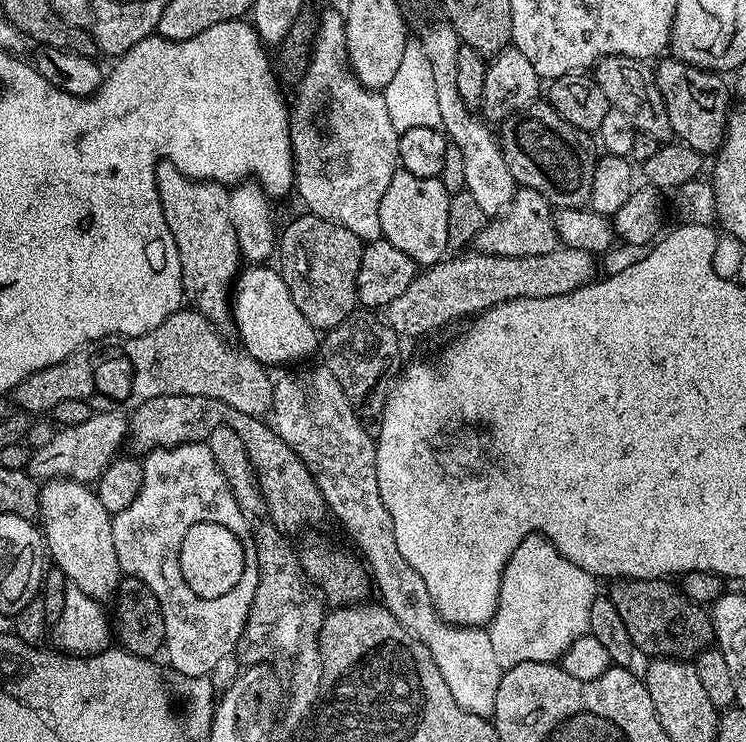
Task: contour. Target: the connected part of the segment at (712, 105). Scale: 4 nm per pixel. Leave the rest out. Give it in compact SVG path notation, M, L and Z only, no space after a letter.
M675 58L667 59L659 61L661 64L654 71L654 79L656 89L664 99L673 137L701 154L715 154L724 141L730 111L728 88L724 85L725 77Z

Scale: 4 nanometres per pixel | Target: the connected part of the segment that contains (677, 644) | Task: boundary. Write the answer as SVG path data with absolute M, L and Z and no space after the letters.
M617 579L616 584L610 589L610 595L626 631L634 642L637 653L648 655L648 658L675 658L681 662L693 659L701 650L713 643L716 631L712 625L712 618L707 607L693 604L691 600L682 598L675 587L664 588L664 580L626 580Z

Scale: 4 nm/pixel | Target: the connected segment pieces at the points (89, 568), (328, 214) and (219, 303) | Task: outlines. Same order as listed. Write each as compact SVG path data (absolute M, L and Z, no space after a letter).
M59 478L55 480L49 480L40 489L40 515L39 519L44 520L42 523L42 540L46 545L46 552L52 555L51 563L55 567L60 569L60 573L63 574L65 581L74 586L78 586L78 590L82 590L84 594L90 598L99 602L111 601L116 595L116 587L119 586L122 579L122 573L120 571L120 563L118 562L118 554L114 554L114 534L112 533L112 516L108 514L106 508L102 506L99 498L96 496L95 491L87 484L80 484L77 480L61 480Z
M332 8L318 16L316 39L310 49L308 69L299 77L296 97L290 100L288 125L294 161L294 192L304 199L308 207L305 209L311 215L326 218L338 226L346 226L350 234L367 242L381 239L378 206L382 206L382 194L386 194L386 186L390 186L390 178L398 170L400 133L390 123L383 91L366 87L352 75L346 59L348 43L345 19L343 11L335 12Z
M169 160L156 165L156 185L167 235L176 243L174 252L180 262L187 303L213 322L227 321L230 289L242 271L238 234L230 216L229 189L222 184L191 180Z

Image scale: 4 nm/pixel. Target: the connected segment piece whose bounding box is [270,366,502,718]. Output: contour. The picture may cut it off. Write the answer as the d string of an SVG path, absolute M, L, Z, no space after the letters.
M326 367L288 370L281 380L277 379L272 386L271 423L277 434L291 446L302 458L302 462L310 470L316 480L322 498L328 503L329 513L348 531L350 539L356 543L355 551L362 557L366 565L371 583L380 591L379 603L406 626L430 650L438 670L442 670L442 678L446 678L446 686L450 686L450 694L454 694L454 702L462 706L462 710L470 710L470 714L478 714L491 718L494 714L494 698L498 698L498 682L501 669L498 658L494 654L494 645L490 643L490 634L483 628L463 628L457 624L448 624L432 605L430 594L426 590L426 582L422 582L422 574L406 562L406 557L398 550L398 542L394 542L394 518L390 510L386 510L386 502L382 502L382 494L378 490L378 470L376 469L376 441L373 433L367 432L361 419L356 416L343 394L338 379Z

